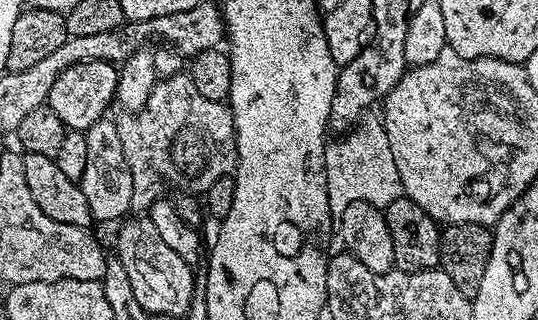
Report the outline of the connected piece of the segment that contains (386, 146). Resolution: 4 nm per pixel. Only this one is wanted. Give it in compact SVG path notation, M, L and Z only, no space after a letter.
M373 114L362 115L334 143L332 140L326 146L327 197L334 216L340 217L343 209L355 201L367 201L384 209L391 201L402 198L401 178L391 154L391 141L387 141L382 116Z

